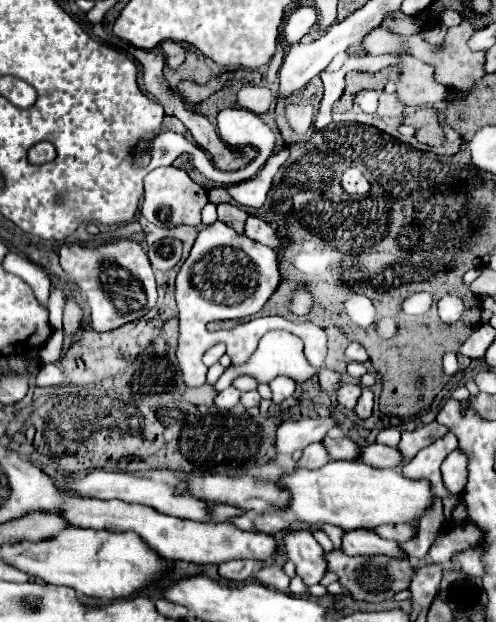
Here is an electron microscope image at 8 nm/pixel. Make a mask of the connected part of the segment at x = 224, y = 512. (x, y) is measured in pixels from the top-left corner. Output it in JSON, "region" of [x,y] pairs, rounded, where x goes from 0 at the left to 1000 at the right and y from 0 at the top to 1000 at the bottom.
{"region":[[[419,809],[427,831],[438,839],[452,839],[462,836],[468,830],[484,830],[488,826],[498,826],[494,820],[486,817],[476,817],[476,814],[464,814],[458,810],[429,810]]]}

